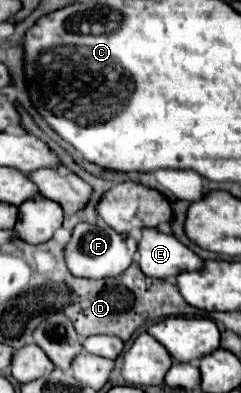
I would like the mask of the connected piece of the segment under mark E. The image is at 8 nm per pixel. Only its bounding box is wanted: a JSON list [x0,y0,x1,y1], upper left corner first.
[138,228,204,278]

